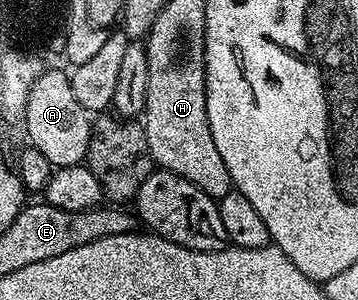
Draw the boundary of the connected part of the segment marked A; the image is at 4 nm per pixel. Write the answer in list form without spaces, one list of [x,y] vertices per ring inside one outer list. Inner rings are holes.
[[[44,72],[29,87],[29,95],[25,103],[25,111],[21,125],[27,128],[29,145],[41,151],[53,167],[64,169],[70,165],[78,165],[87,156],[87,147],[93,128],[89,110],[81,107],[73,95],[70,76],[59,73]]]

